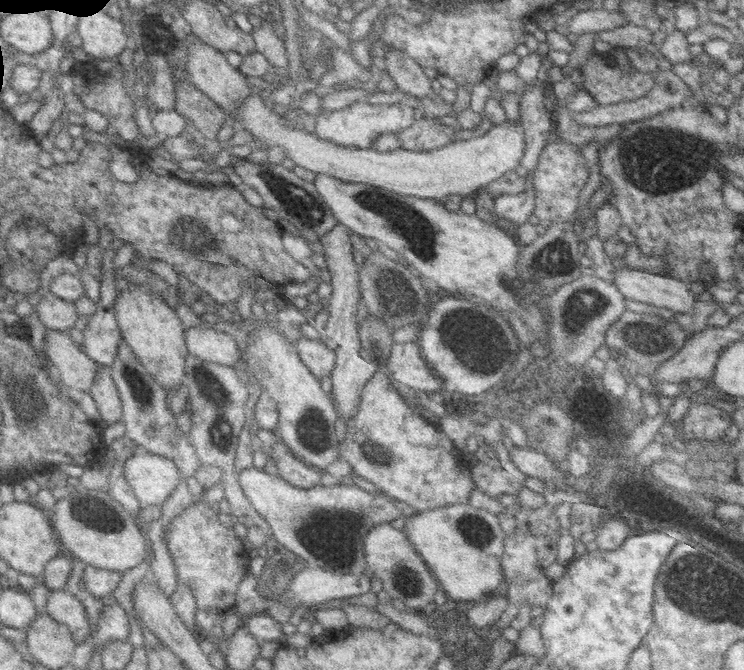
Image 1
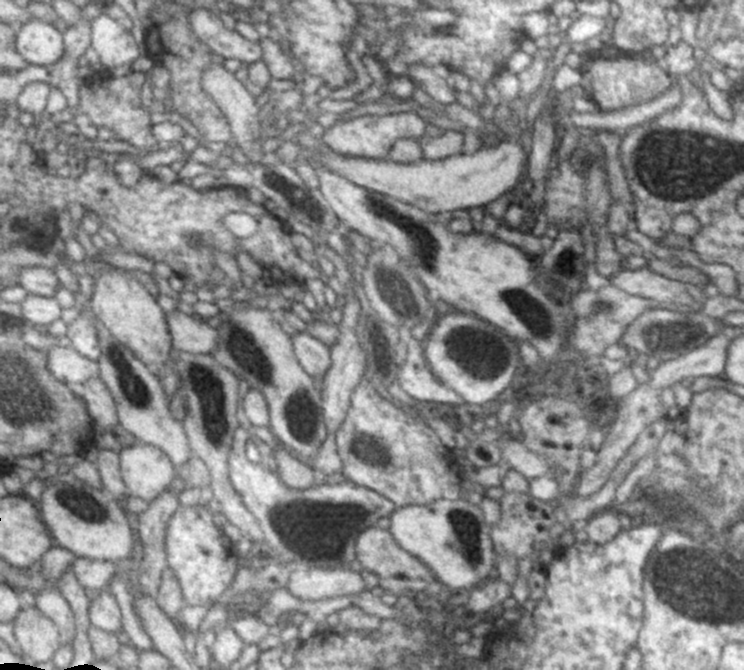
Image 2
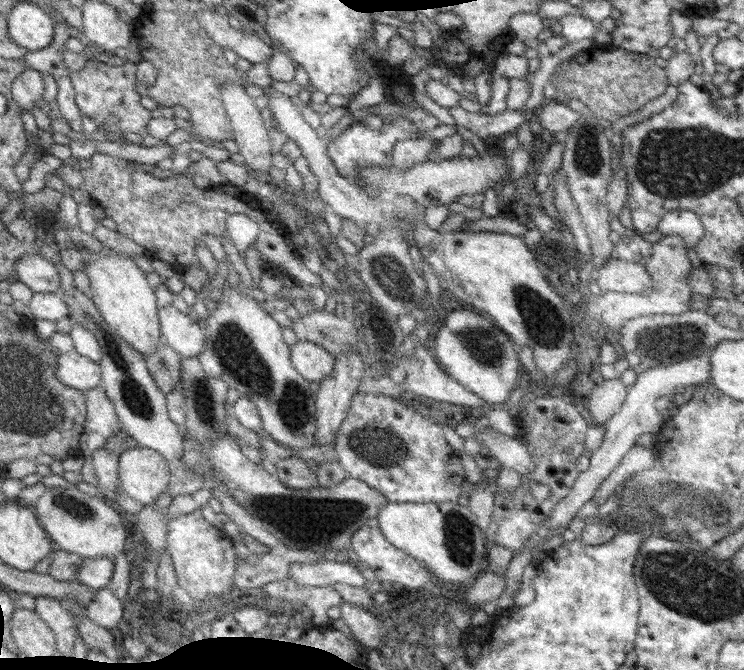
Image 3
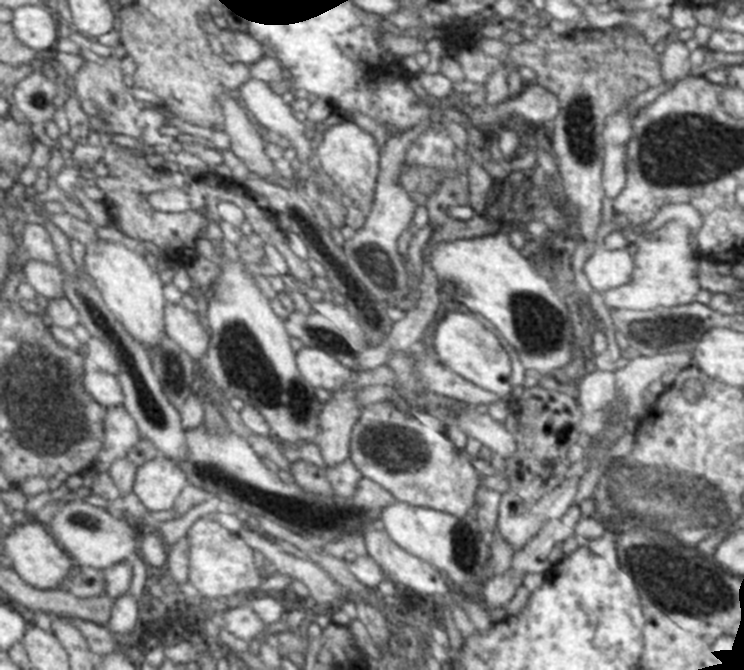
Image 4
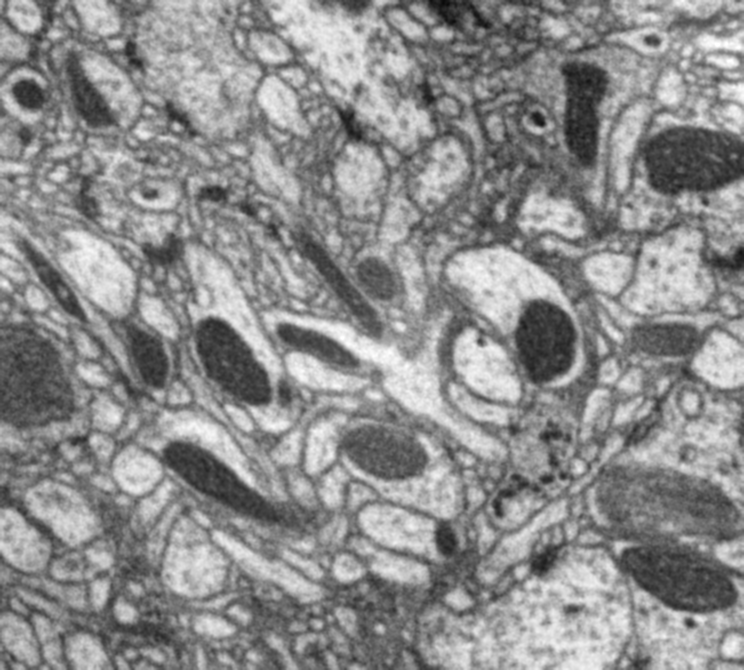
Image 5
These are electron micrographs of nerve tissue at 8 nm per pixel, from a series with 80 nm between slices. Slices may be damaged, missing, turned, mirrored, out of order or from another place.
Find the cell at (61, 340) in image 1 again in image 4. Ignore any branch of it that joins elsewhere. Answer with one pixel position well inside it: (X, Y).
(107, 389)

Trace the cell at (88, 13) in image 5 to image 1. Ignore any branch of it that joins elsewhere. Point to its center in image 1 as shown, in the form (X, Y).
(102, 37)

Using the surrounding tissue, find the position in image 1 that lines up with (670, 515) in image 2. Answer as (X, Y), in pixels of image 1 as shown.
(655, 515)

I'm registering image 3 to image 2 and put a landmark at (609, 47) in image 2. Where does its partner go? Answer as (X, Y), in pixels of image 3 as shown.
(610, 50)

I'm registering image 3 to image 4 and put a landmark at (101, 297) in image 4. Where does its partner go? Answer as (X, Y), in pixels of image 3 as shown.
(85, 292)

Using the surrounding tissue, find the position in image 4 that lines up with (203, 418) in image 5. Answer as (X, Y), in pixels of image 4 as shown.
(219, 428)

